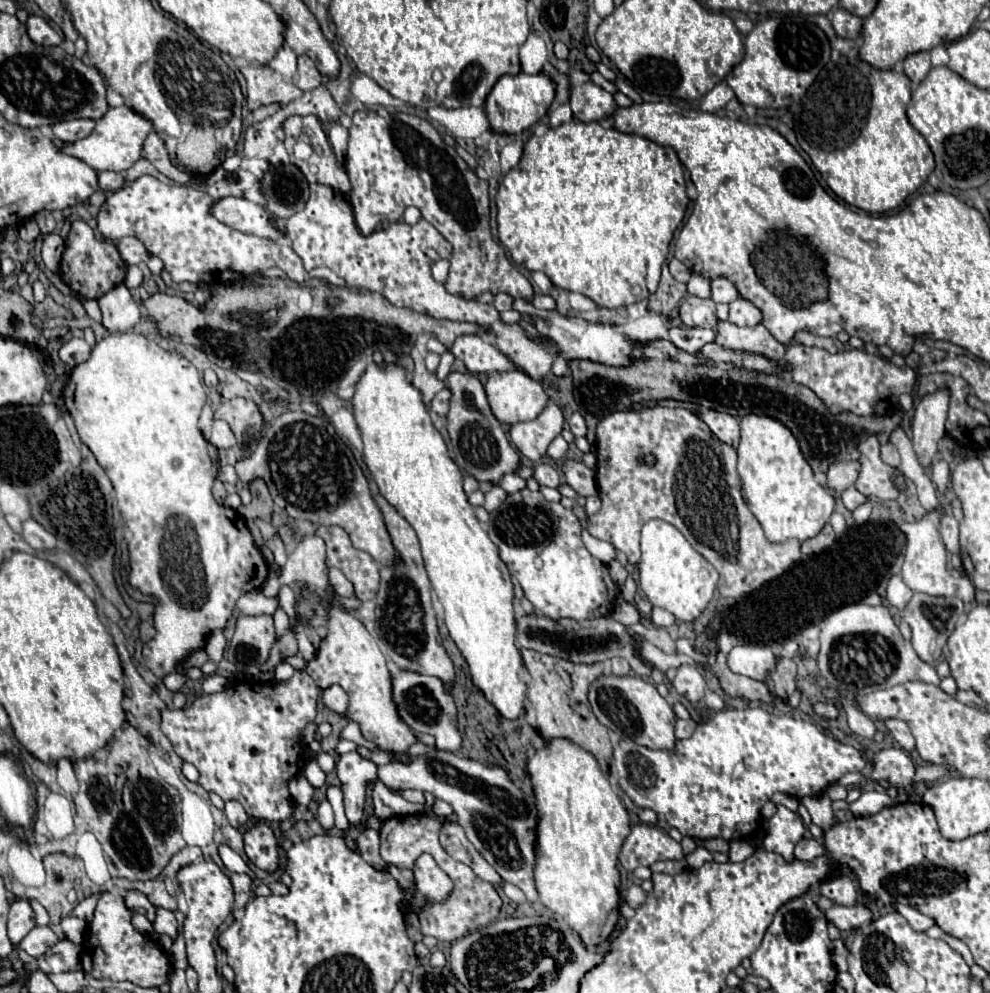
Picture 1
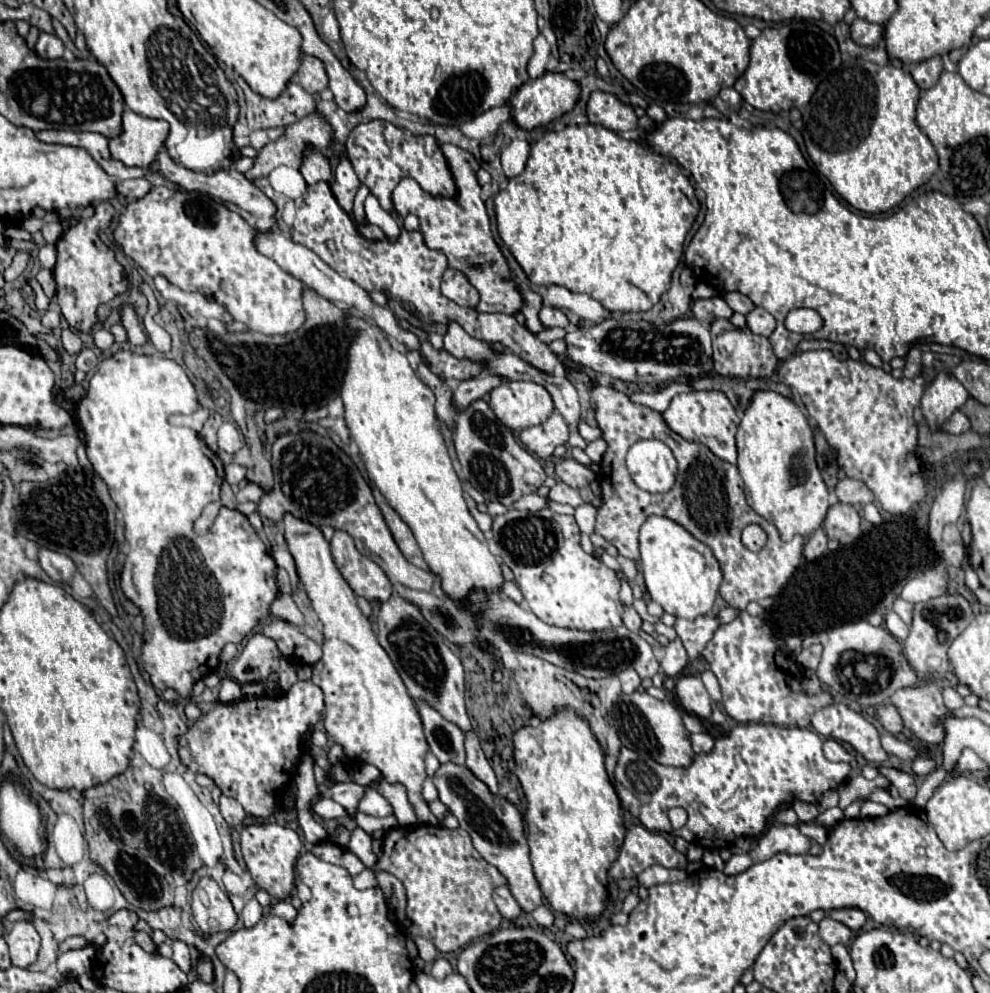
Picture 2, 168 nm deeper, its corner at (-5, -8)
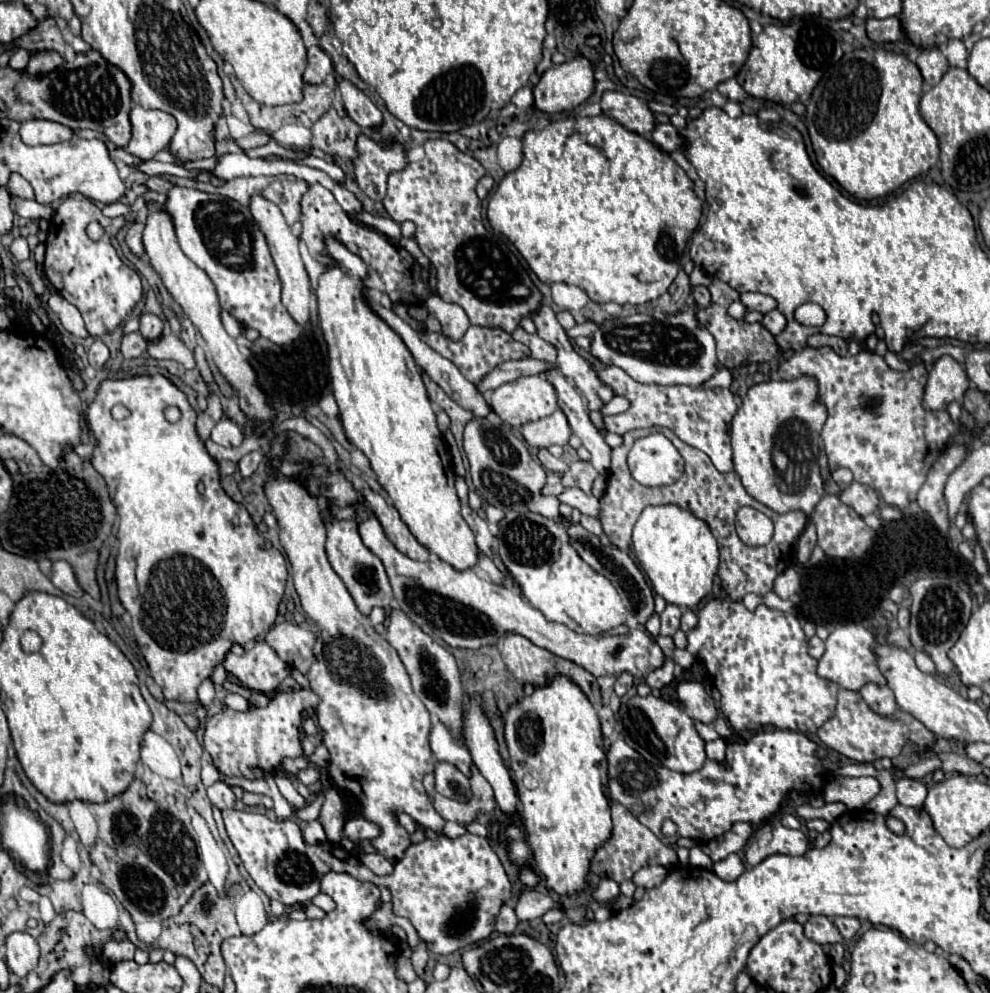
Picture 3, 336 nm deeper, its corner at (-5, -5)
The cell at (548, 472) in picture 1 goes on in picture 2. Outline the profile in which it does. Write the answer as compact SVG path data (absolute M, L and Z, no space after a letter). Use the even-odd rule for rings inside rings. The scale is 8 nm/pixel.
M558 482L554 488L550 488L548 498L554 500L554 502L560 502L560 504L570 504L570 506L574 506L574 508L578 508L578 506L584 504L584 500L580 498L578 490L566 486L564 482Z

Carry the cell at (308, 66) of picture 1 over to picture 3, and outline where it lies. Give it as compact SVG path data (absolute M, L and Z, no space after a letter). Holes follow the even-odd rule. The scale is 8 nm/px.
M320 47L308 49L308 67L304 71L304 83L324 83L326 77L332 73L332 59Z

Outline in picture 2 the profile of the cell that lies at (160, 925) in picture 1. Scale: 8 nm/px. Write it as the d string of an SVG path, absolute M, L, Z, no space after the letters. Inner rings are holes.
M174 940L172 942L172 950L174 950L174 956L172 956L172 960L180 966L180 970L182 972L190 972L192 970L192 962L190 962L190 950L188 950L188 946L184 944L184 942L178 942L178 940Z

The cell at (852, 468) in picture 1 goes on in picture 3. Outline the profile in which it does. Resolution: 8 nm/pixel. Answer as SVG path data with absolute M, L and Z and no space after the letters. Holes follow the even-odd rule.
M852 481L850 485L846 485L842 491L840 491L840 501L850 505L858 515L868 515L868 513L874 513L880 505L880 499L876 495L874 489L870 489L868 485L862 485L862 483L856 483Z

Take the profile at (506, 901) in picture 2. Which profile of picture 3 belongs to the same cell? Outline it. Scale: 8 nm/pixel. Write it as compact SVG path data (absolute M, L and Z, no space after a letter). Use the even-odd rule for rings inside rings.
M502 905L500 909L500 915L496 919L496 929L498 933L512 933L518 925L518 917L514 913L514 909L510 905Z

